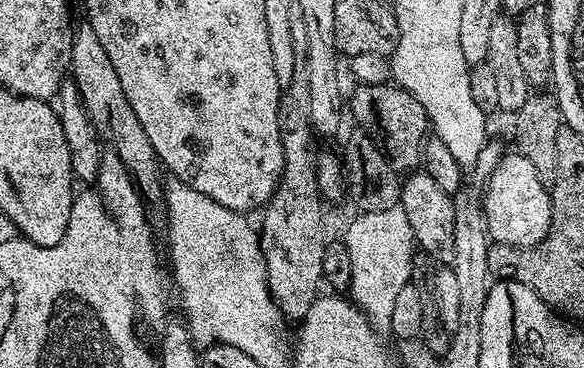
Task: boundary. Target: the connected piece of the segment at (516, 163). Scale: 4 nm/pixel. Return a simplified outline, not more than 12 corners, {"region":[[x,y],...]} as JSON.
{"region":[[505,153],[482,190],[488,237],[536,246],[552,195],[526,156]]}

